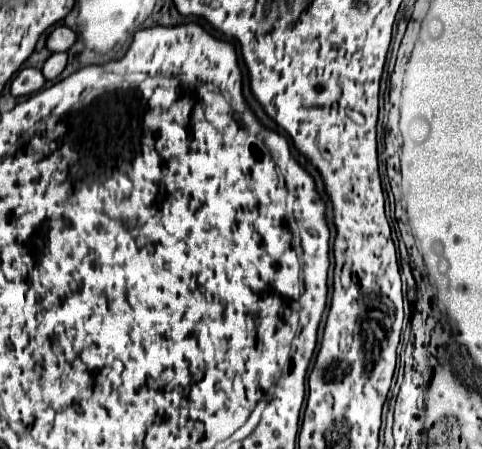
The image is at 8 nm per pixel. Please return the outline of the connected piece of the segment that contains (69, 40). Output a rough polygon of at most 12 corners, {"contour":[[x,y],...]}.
{"contour":[[57,26],[47,36],[51,52],[65,52],[77,40],[67,26]]}

